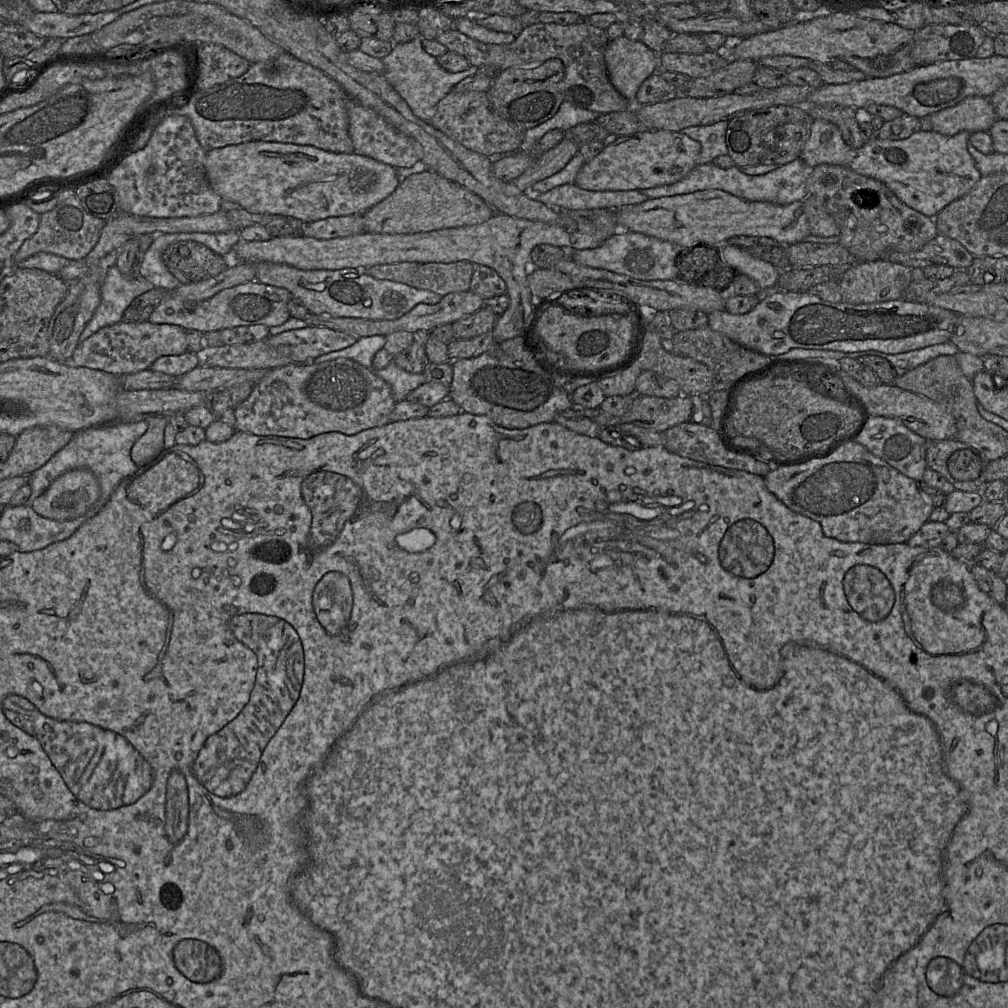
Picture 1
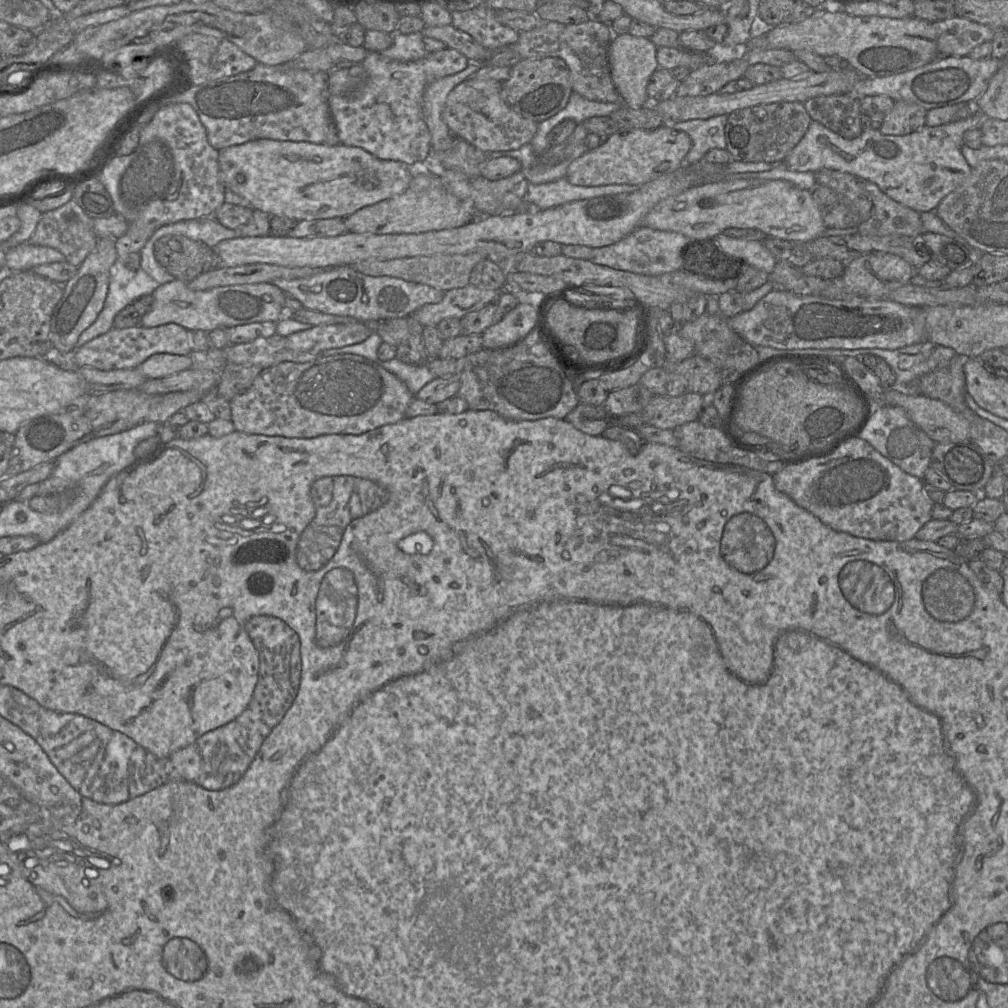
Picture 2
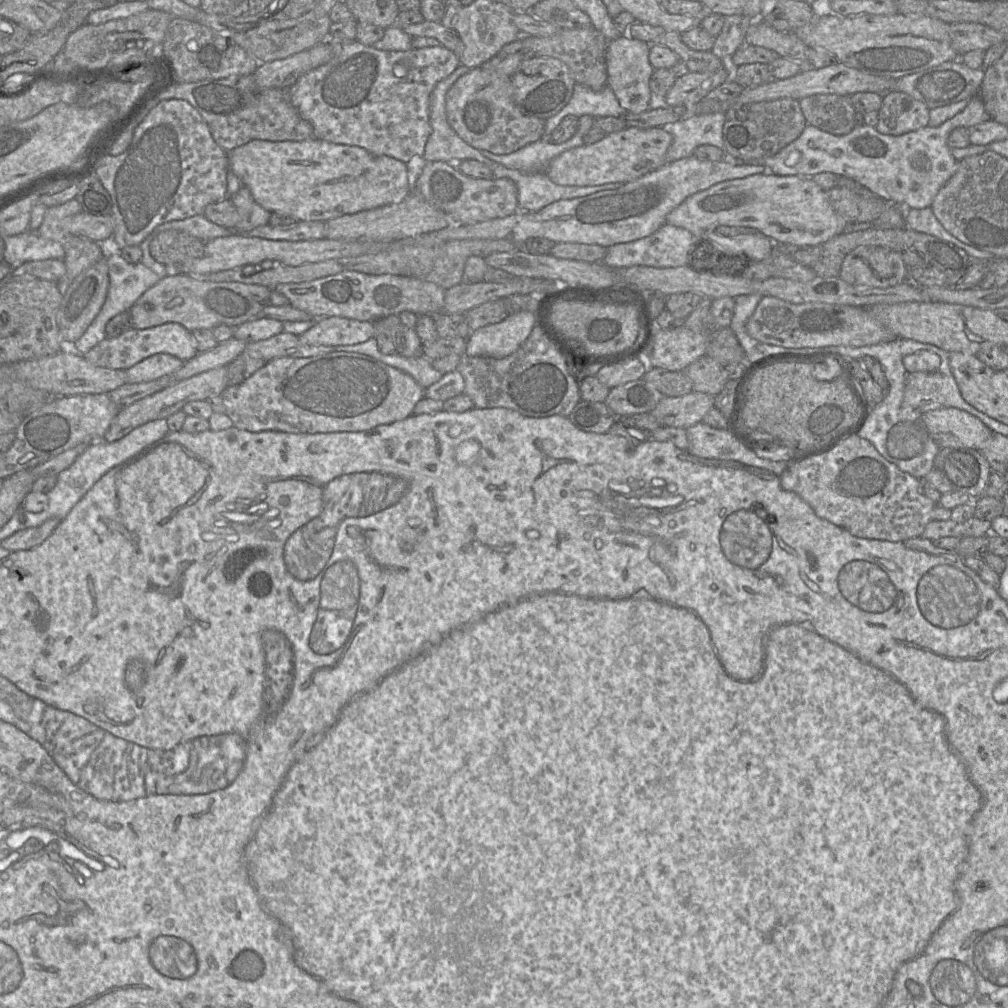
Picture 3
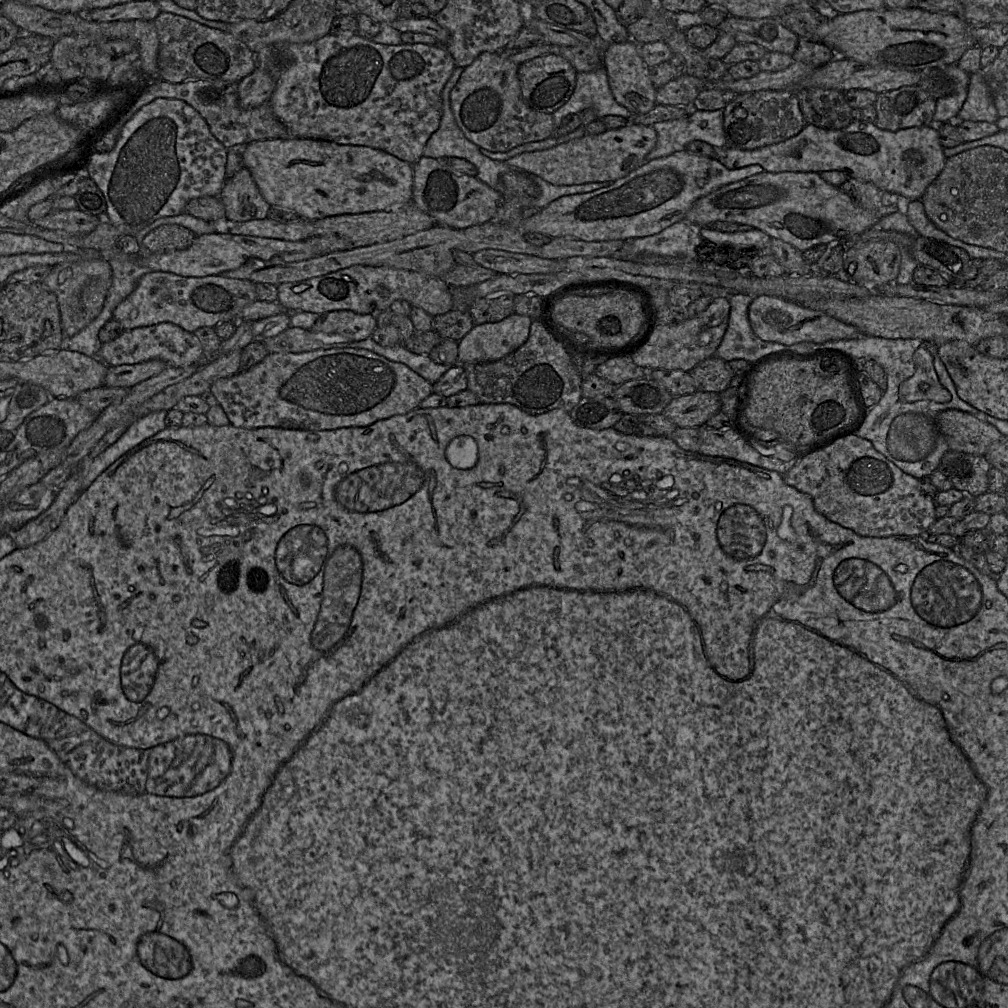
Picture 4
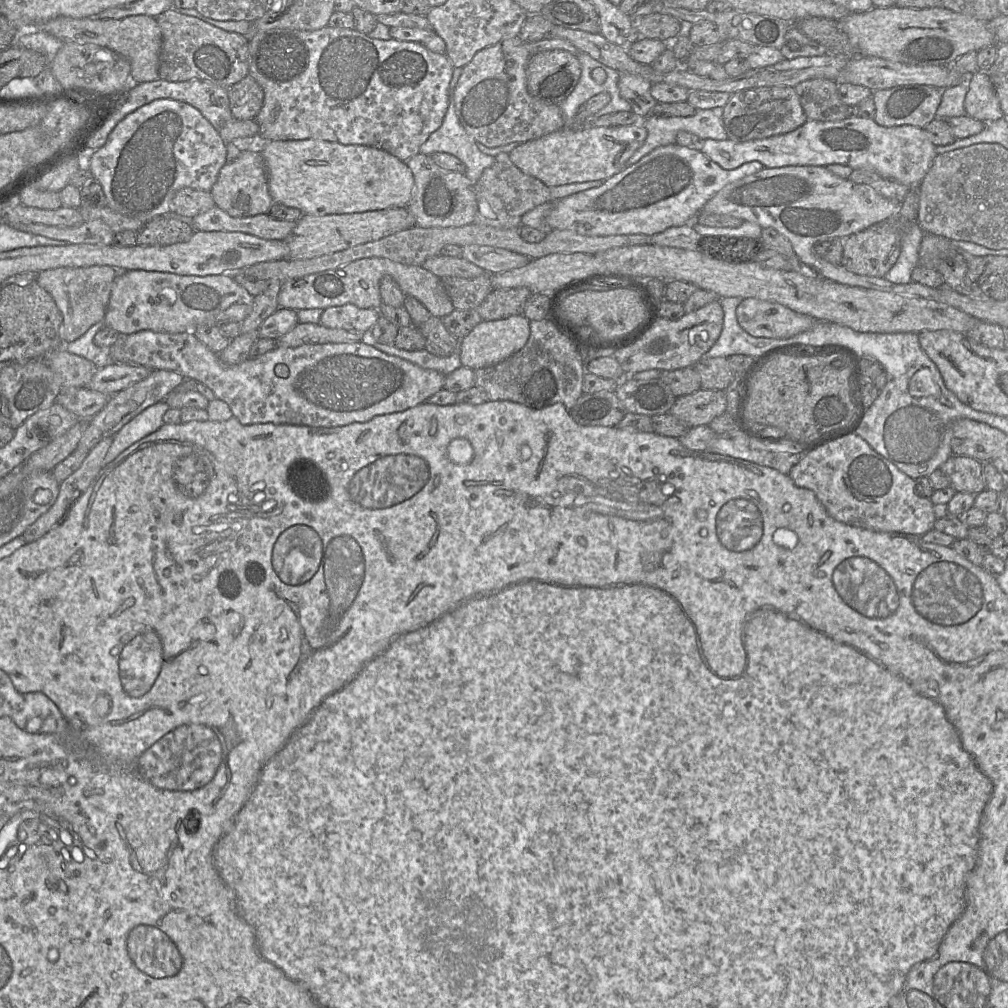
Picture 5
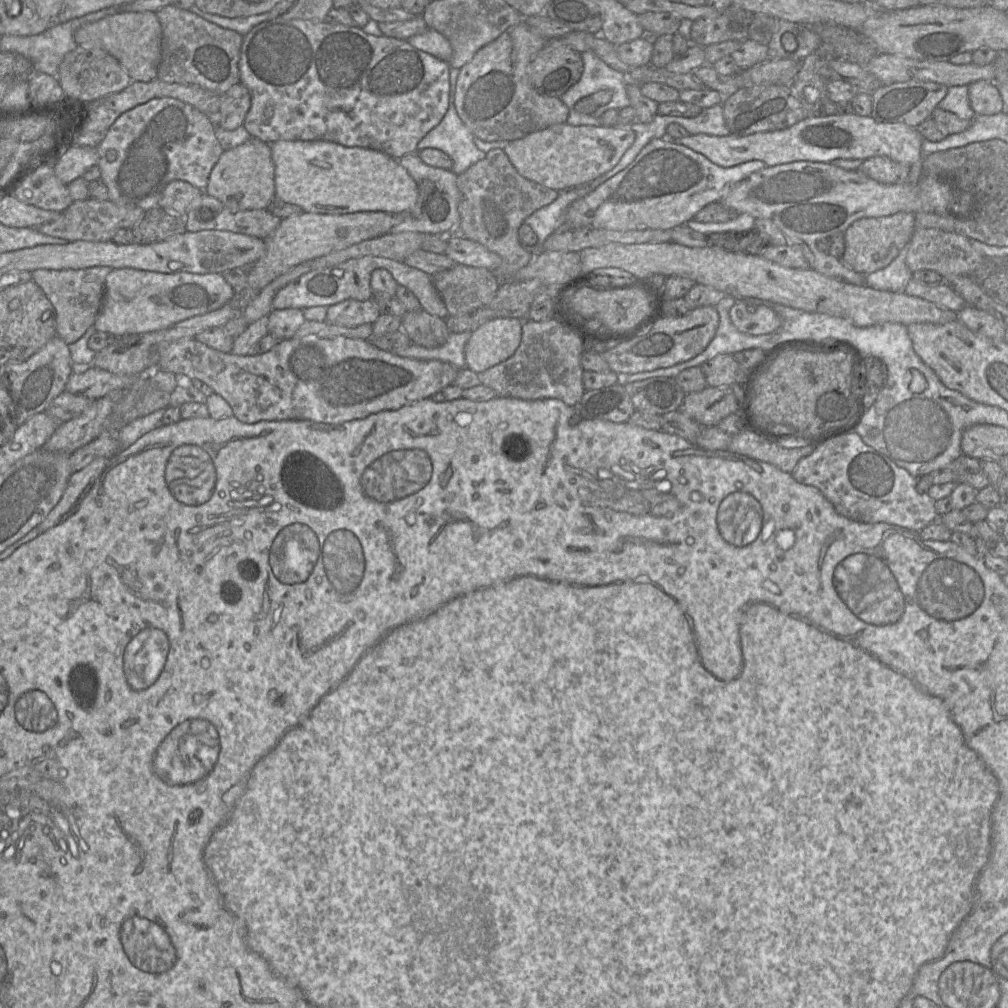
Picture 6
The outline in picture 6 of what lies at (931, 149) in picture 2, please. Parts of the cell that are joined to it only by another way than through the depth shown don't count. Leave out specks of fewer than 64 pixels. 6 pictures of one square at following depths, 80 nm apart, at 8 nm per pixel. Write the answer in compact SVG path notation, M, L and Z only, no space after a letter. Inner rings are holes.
M978 80L968 87L969 102L976 115L994 115L1003 111L1003 101L993 81ZM837 113L823 117L808 116L785 129L758 132L747 136L736 136L734 134L729 134L727 136L714 136L699 133L695 135L688 135L687 137L676 140L677 143L703 154L710 161L721 167L732 167L750 160L761 160L767 166L775 166L794 161L828 163L835 159L861 159L864 161L875 156L886 156L896 162L912 165L923 158L922 141L923 137L917 129L905 123L878 122L872 116L860 116L856 113Z

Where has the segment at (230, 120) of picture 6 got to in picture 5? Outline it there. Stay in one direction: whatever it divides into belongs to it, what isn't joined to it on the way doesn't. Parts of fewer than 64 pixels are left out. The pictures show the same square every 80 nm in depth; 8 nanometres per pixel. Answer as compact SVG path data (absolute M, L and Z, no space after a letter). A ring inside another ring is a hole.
M247 75L228 89L232 115L238 120L255 119L264 102L264 92L257 81Z

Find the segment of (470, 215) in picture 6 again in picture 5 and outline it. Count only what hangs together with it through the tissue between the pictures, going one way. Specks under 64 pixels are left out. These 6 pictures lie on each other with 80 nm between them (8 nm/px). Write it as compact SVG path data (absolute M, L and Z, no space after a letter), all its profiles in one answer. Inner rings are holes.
M504 152L495 156L495 162L483 171L474 189L478 206L475 223L499 229L520 228L525 213L551 201L550 188L537 178L523 173Z

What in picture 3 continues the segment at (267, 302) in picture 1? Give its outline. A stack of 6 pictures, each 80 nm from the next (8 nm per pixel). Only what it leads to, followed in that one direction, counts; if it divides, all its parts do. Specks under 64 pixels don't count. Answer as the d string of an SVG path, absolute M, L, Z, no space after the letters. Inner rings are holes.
M186 274L167 275L130 307L131 328L147 329L165 323L179 323L191 332L213 330L220 325L234 328L262 317L263 308L269 304L271 290L264 285L212 282Z

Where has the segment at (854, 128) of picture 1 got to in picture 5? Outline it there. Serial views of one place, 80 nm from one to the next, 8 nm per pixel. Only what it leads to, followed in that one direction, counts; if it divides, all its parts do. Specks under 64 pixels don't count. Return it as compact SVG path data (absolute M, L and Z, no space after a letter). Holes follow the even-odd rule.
M806 80L794 89L808 120L837 121L847 118L848 106L841 101L835 80Z

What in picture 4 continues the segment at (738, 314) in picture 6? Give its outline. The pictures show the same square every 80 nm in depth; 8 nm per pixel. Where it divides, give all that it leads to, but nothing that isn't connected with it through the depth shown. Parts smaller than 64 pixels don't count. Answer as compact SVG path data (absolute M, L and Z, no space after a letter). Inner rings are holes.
M775 296L754 297L748 308L748 319L751 329L758 338L783 345L800 342L824 343L832 340L856 339L863 335L856 327L822 311L805 308L797 302Z

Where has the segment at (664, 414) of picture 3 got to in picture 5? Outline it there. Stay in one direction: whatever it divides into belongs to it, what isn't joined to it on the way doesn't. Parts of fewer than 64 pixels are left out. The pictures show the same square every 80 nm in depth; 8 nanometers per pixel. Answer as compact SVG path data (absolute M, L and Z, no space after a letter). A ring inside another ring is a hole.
M699 389L689 395L677 397L669 413L692 428L709 425L714 418L724 414L726 408L725 391Z

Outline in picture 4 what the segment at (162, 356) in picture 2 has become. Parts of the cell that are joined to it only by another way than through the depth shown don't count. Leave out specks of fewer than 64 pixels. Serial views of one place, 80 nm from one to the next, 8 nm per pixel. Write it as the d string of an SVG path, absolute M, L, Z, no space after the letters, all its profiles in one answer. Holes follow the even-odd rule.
M158 359L137 364L124 364L108 367L104 380L105 387L130 388L166 369L168 365Z

